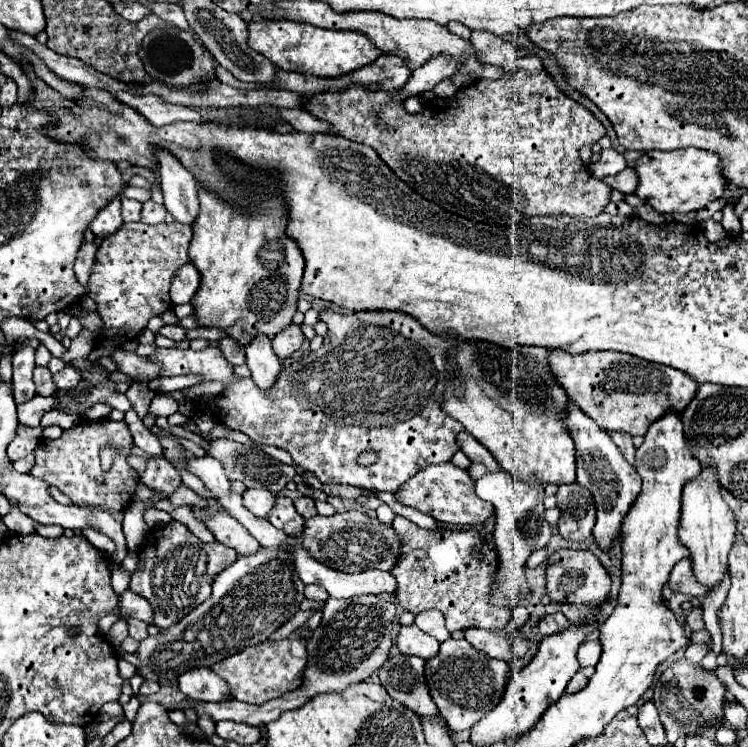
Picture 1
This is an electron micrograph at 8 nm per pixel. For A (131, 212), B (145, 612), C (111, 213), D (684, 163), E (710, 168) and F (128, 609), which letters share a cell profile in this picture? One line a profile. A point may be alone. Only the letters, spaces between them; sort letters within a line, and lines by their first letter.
A
B F
C
D E

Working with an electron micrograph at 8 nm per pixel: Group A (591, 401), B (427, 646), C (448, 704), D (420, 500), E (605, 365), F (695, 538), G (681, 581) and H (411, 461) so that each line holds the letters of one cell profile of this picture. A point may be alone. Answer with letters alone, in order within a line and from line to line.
A E
B
C
D
F
G
H

